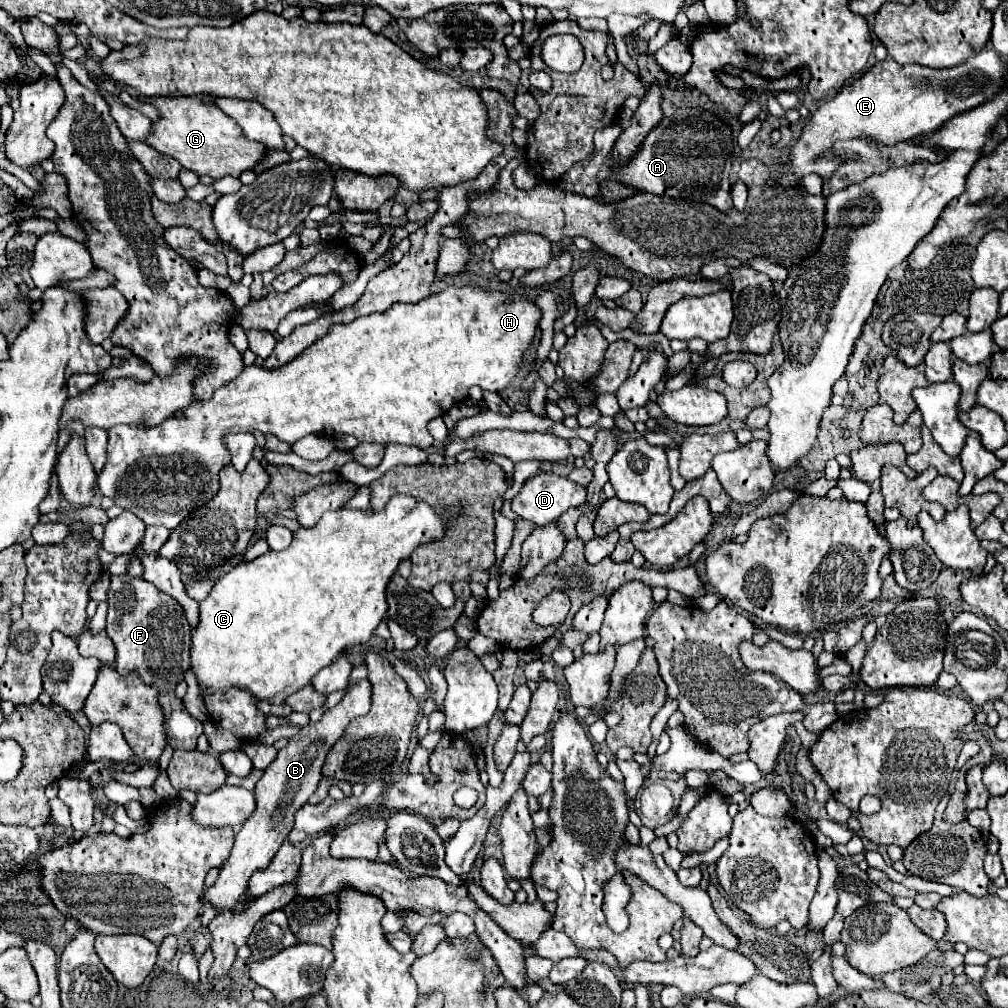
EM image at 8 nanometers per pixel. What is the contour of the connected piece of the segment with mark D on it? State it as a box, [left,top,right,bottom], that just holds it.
[512,473,586,527]

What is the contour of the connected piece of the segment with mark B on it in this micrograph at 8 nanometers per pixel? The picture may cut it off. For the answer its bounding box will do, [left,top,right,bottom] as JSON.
[204,679,372,913]

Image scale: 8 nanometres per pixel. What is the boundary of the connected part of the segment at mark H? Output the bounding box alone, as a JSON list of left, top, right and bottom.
[96,287,542,531]

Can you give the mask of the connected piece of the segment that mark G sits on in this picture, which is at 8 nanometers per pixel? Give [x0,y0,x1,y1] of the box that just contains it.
[140,97,266,179]

